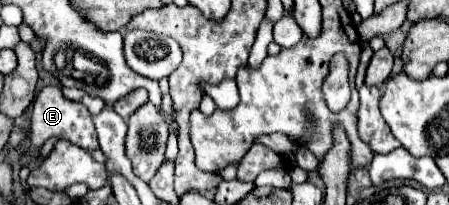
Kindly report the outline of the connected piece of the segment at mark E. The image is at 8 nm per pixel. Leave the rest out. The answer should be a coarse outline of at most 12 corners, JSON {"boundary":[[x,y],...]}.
{"boundary":[[46,86],[32,104],[30,140],[64,138],[98,150],[92,114]]}

